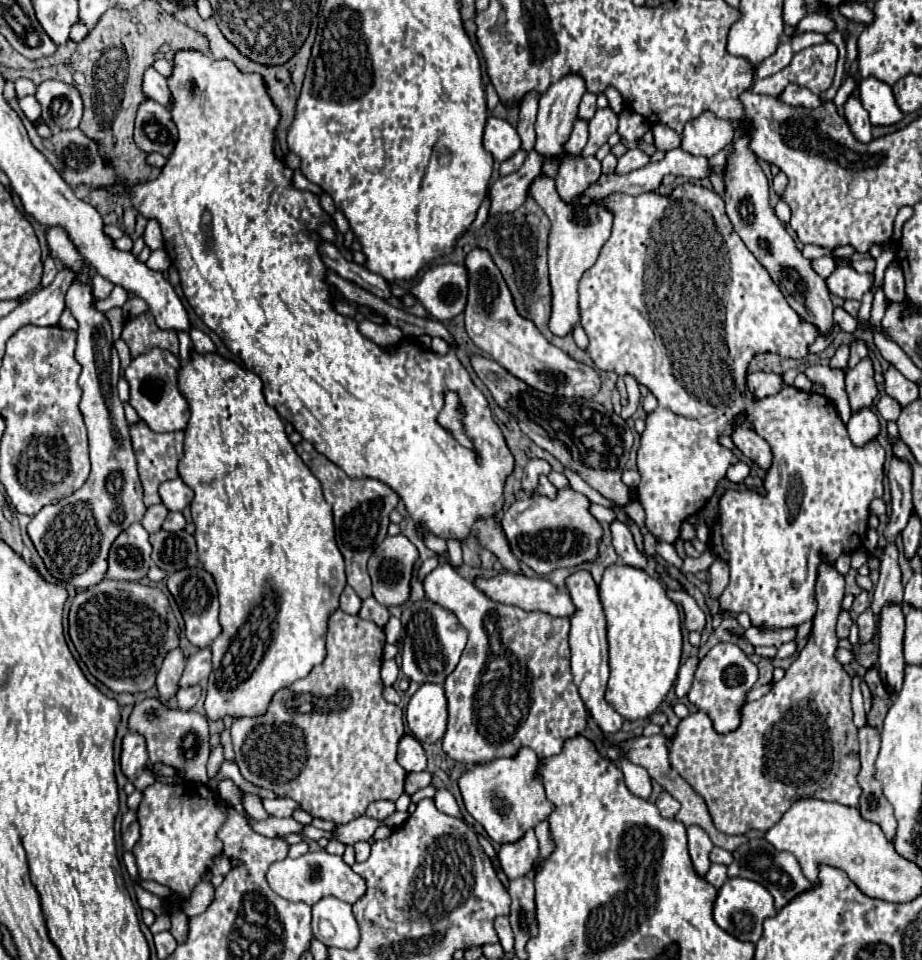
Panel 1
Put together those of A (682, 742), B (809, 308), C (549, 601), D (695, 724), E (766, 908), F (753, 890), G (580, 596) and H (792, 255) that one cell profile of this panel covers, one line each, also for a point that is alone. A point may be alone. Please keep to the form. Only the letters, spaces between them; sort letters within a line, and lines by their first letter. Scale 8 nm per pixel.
A D
B H
C
E F
G

